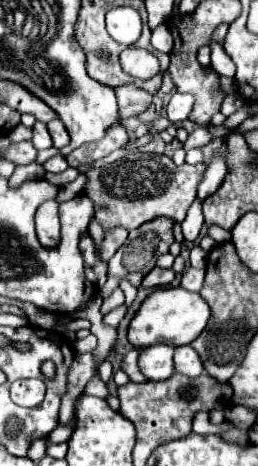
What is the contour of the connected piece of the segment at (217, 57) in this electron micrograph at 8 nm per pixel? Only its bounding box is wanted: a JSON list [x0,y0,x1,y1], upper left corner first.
[210,40,234,78]

